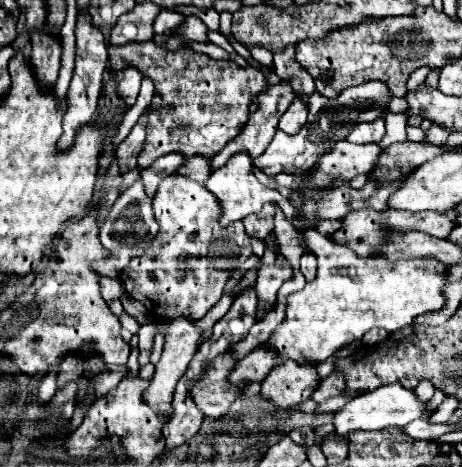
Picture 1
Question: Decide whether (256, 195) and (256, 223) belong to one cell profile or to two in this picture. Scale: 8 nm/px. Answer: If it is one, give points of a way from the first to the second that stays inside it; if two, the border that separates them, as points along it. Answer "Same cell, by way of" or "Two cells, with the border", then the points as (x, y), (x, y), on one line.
Two cells, with the border (242, 220), (252, 213), (259, 213), (260, 209), (267, 202), (276, 200), (279, 206)

